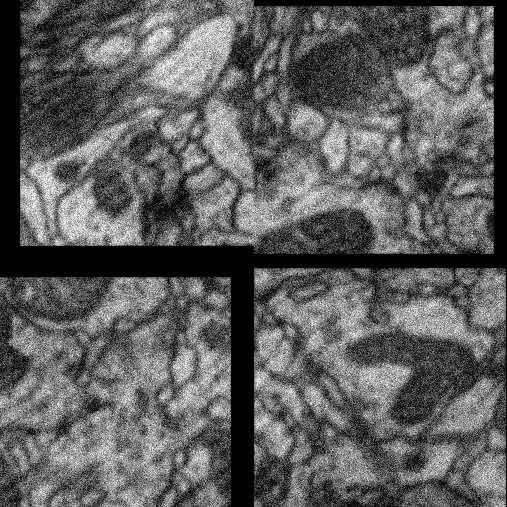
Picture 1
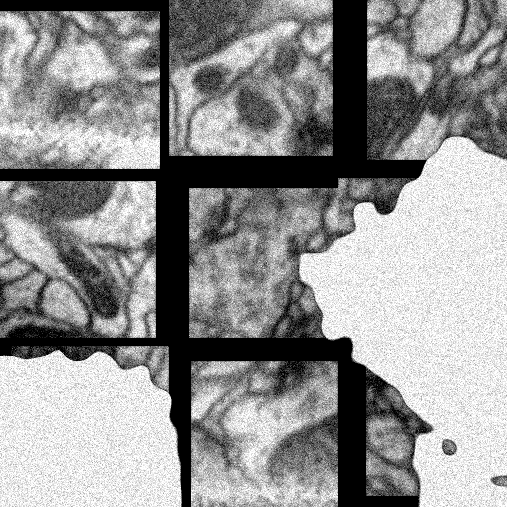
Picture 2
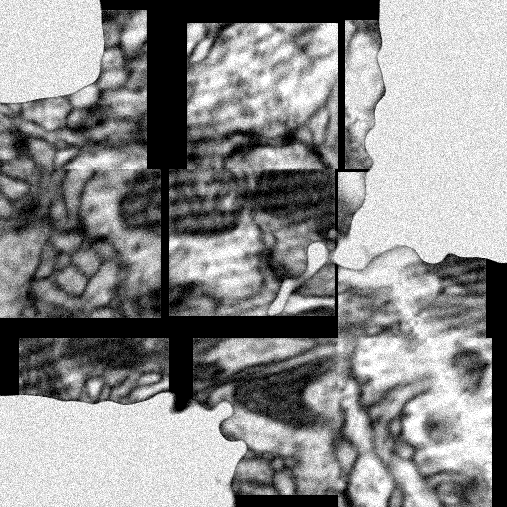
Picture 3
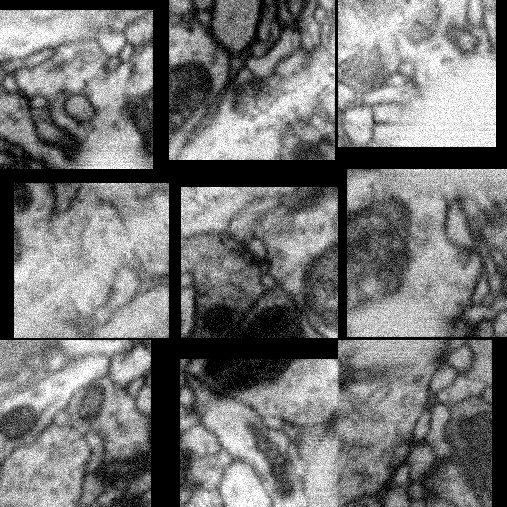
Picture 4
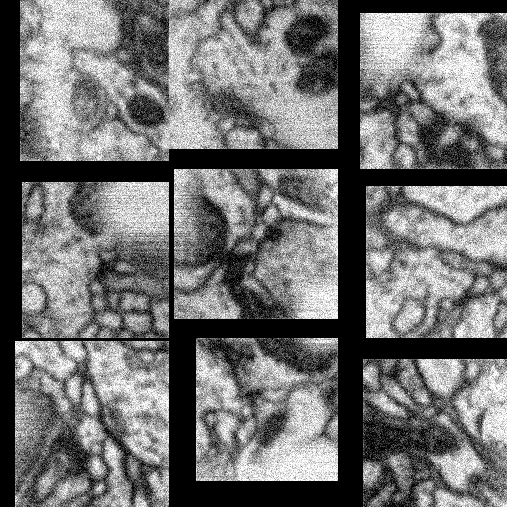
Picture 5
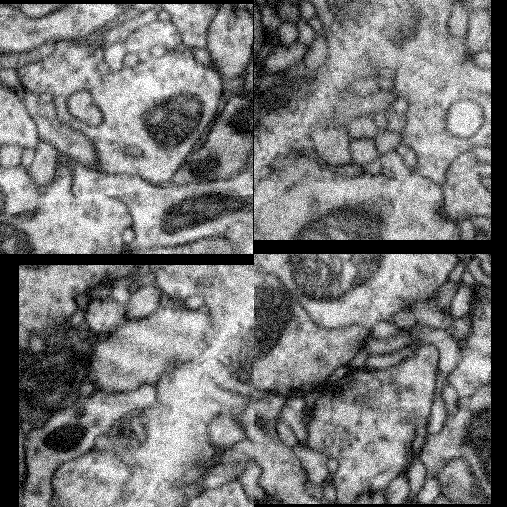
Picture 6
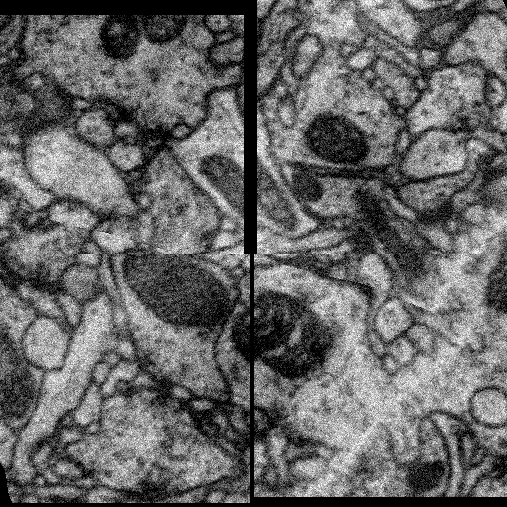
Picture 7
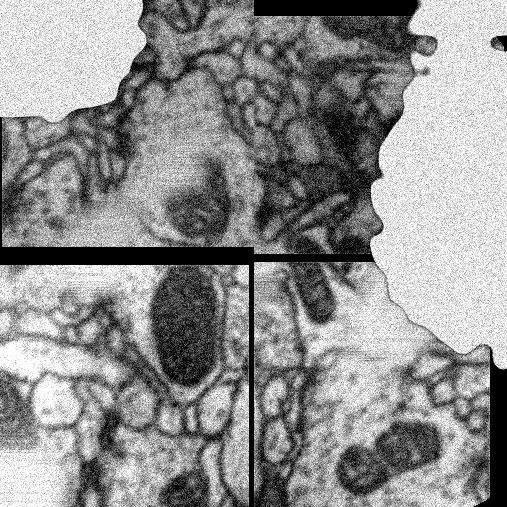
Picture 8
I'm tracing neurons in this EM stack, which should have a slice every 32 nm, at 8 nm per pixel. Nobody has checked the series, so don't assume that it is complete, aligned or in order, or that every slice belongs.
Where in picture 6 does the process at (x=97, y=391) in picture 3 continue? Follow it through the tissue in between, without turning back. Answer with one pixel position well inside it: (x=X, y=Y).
(x=318, y=52)

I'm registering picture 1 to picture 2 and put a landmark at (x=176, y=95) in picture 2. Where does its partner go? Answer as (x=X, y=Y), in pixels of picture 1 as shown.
(x=38, y=187)

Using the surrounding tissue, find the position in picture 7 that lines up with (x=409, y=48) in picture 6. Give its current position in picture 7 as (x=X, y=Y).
(x=487, y=312)

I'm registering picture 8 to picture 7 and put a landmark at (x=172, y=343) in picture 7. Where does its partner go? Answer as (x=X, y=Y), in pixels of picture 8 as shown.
(x=135, y=287)

